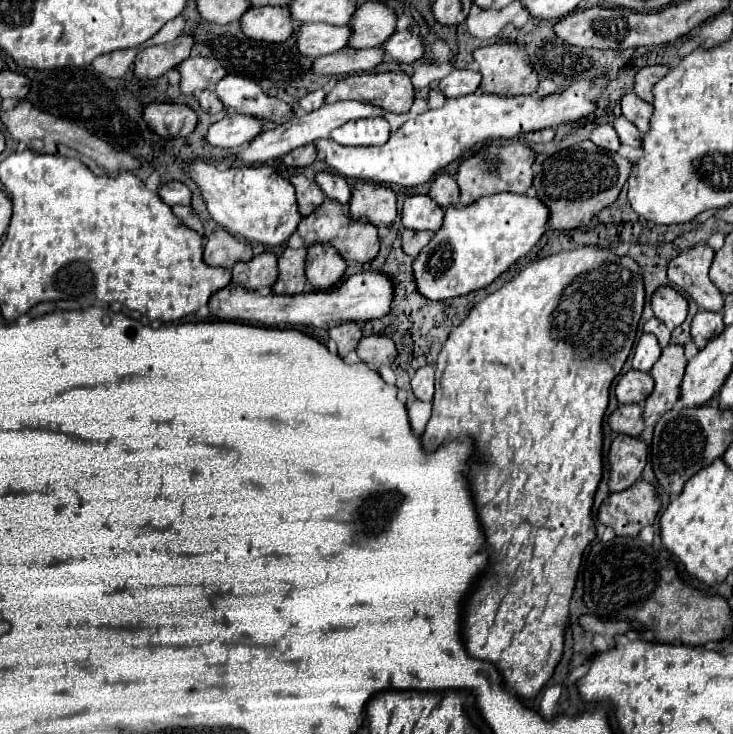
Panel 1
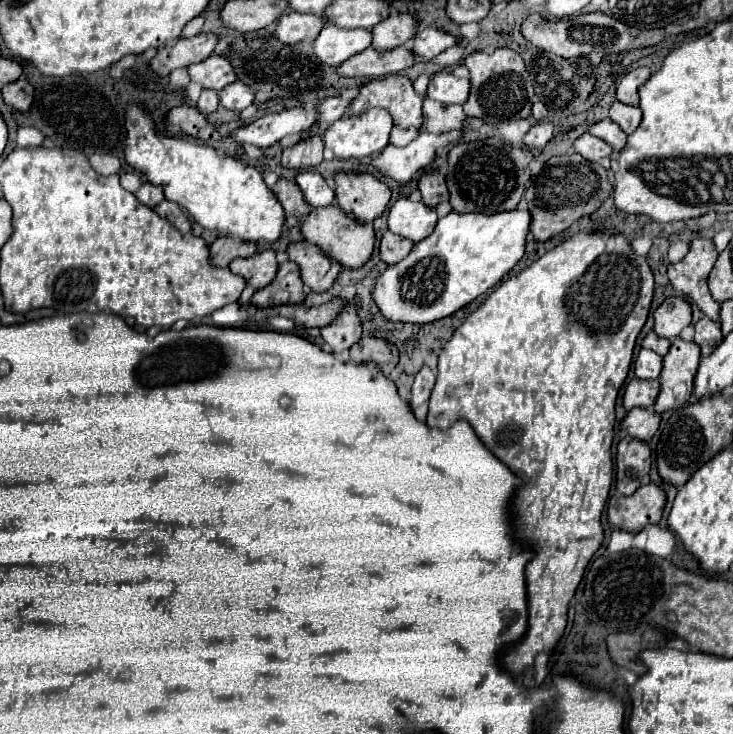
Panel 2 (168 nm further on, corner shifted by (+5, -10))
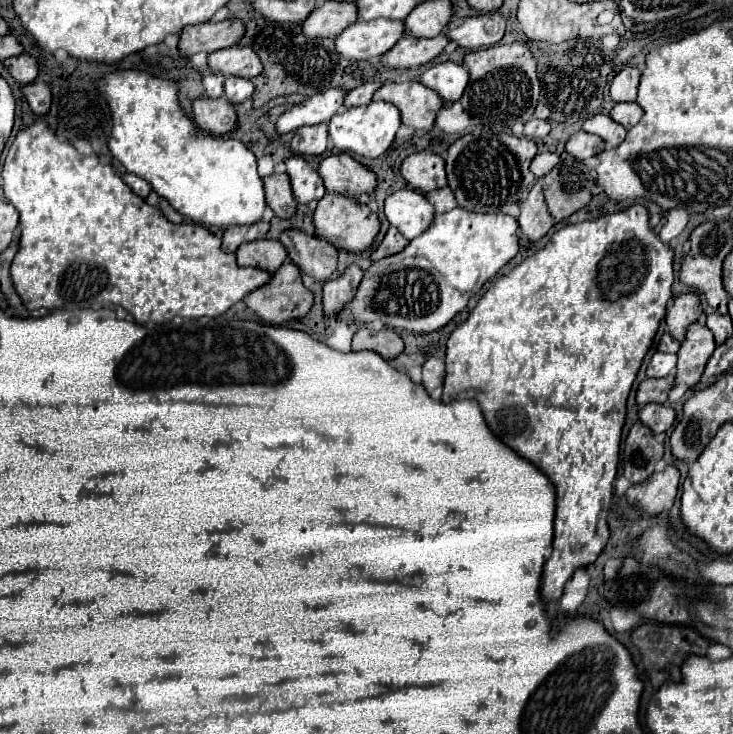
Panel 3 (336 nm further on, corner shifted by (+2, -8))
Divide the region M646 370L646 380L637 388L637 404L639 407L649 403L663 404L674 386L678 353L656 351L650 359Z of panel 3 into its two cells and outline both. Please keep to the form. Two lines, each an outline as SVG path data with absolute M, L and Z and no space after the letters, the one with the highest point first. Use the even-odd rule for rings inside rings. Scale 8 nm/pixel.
M656 351L647 366L646 376L651 378L663 378L675 373L678 362L678 353L664 353Z
M675 373L668 374L663 378L647 377L637 388L637 404L639 407L649 403L663 404L667 402L667 396L674 386Z

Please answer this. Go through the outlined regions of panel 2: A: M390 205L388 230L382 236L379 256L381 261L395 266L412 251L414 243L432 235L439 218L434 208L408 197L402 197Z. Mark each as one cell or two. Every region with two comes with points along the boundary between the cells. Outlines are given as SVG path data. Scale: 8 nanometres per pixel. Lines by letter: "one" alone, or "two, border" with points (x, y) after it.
A: two, border (388, 229), (401, 235), (414, 242)

